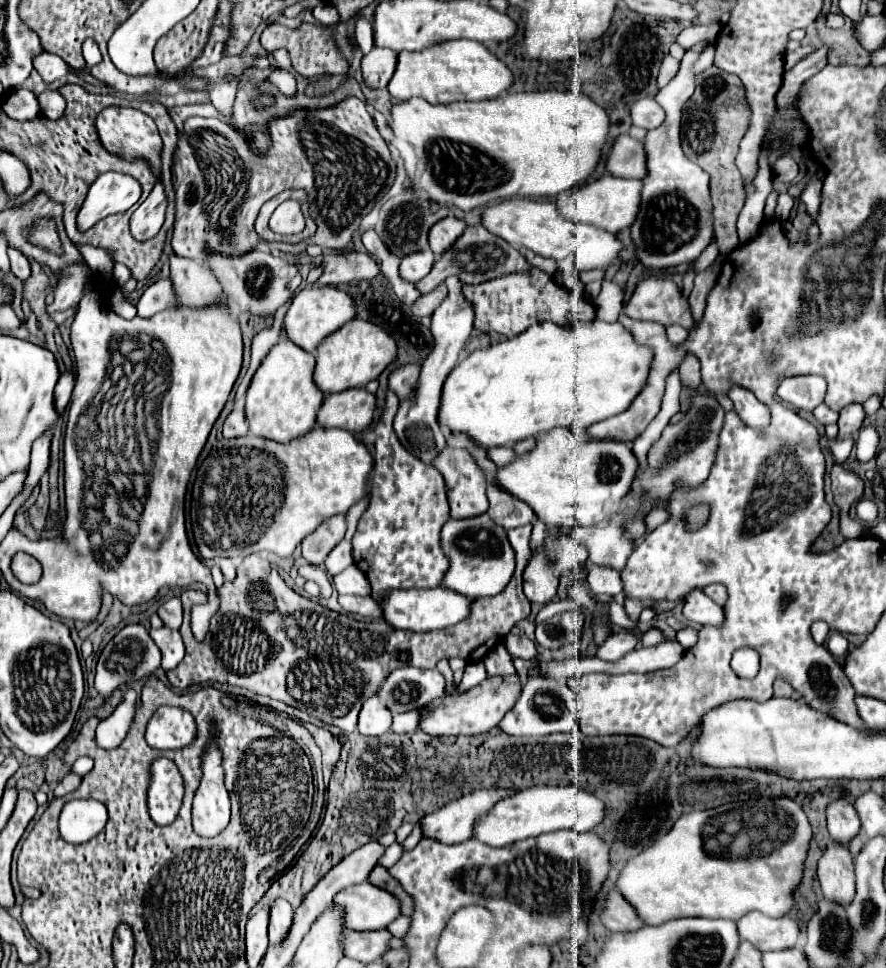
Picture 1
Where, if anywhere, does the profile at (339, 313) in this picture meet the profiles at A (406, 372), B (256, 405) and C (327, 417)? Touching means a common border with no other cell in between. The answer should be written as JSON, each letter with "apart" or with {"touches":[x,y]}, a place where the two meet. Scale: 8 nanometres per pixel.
{"A":"apart","B":{"touches":[300,347]},"C":"apart"}

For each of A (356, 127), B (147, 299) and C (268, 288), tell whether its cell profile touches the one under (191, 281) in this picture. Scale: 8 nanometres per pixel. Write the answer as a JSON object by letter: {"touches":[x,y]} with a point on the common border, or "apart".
{"A":{"touches":[190,258]},"B":{"touches":[173,290]},"C":{"touches":[217,281]}}

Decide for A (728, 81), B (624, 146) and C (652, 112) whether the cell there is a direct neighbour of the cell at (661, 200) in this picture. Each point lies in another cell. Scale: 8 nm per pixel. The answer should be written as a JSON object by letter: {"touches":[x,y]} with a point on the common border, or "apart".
{"A":{"touches":[696,162]},"B":{"touches":[645,159]},"C":{"touches":[661,109]}}

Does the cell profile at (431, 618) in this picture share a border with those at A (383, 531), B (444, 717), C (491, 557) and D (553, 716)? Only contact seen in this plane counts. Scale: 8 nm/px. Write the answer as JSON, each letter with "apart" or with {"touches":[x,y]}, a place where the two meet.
{"A":{"touches":[404,589]},"B":"apart","C":{"touches":[455,592]},"D":"apart"}

